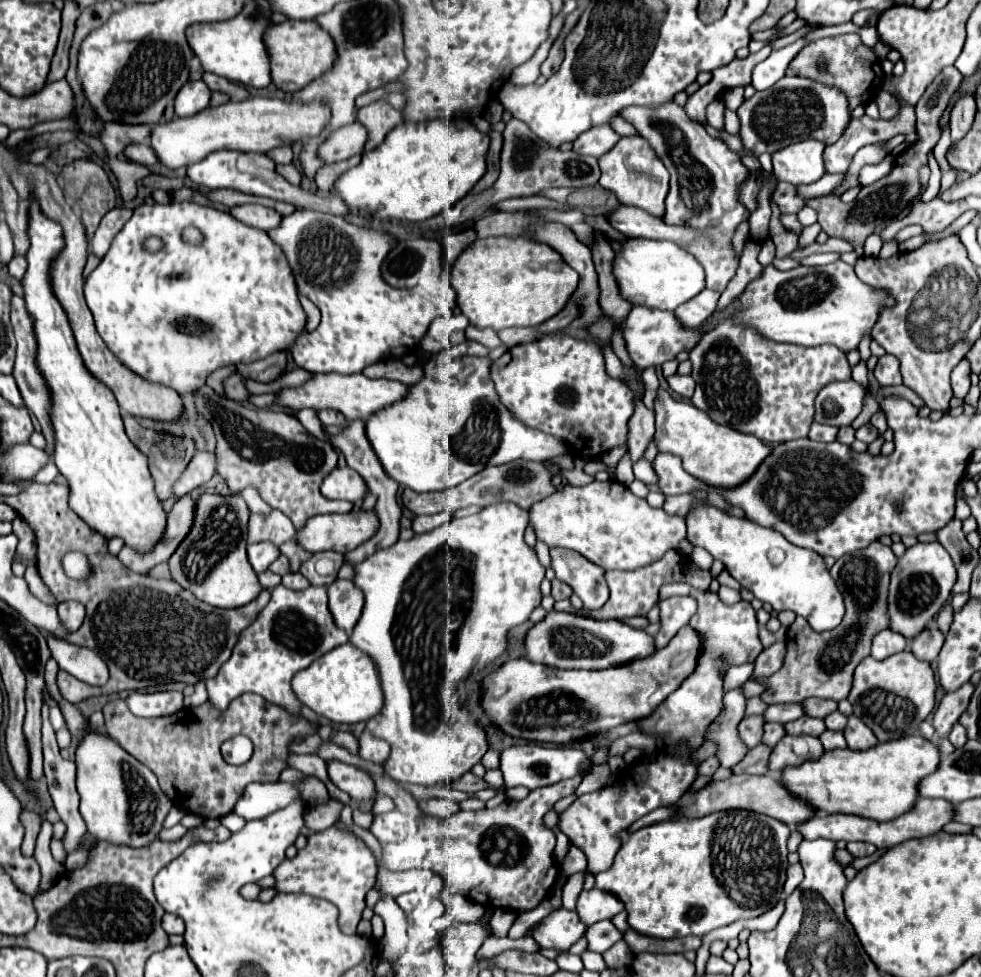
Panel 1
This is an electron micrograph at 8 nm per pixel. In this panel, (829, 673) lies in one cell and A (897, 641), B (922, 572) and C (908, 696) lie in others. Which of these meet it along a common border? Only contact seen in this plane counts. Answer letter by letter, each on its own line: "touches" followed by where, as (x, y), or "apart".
A: touches (873, 638)
B: touches (888, 594)
C: touches (854, 673)

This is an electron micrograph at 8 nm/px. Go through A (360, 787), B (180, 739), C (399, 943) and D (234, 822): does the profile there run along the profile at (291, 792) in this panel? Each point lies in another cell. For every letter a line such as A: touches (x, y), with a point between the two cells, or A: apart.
A: apart
B: touches (250, 783)
C: apart
D: touches (240, 815)

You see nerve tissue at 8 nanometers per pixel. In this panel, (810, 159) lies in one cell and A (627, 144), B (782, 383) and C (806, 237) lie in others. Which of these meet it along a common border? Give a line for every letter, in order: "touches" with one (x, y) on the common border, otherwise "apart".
A: apart
B: apart
C: apart

